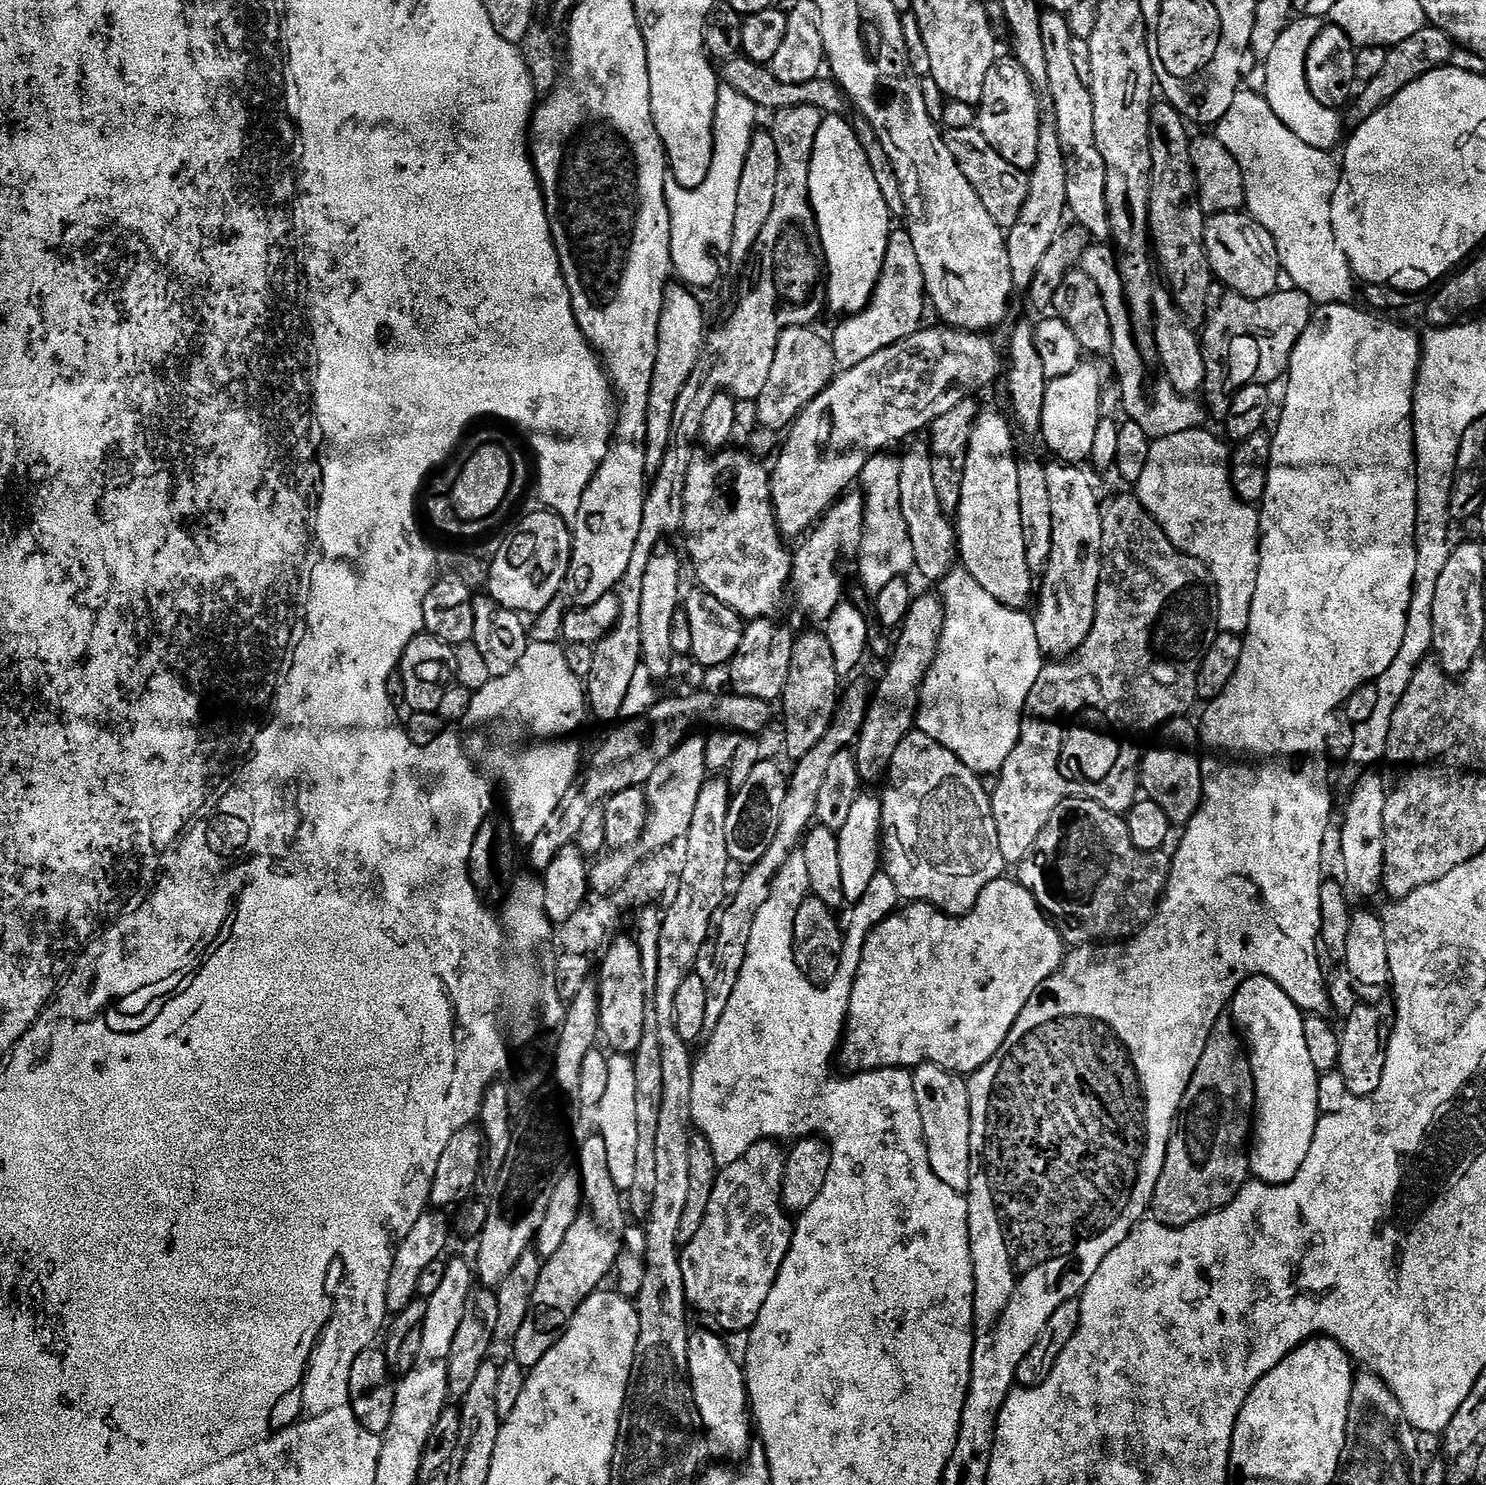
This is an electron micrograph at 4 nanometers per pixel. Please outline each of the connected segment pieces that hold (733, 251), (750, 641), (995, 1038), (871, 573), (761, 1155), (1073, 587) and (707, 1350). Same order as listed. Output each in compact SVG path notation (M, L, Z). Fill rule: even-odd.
M753 131L750 150L746 150L746 162L742 166L742 179L738 182L738 206L734 210L734 226L732 227L732 241L727 259L736 264L747 265L752 255L752 247L756 245L758 234L762 232L762 226L766 224L766 218L770 218L770 209L774 206L774 193L778 187L778 146L774 146L774 138L771 131Z
M772 618L753 620L744 629L744 637L738 646L735 658L727 665L726 671L732 679L731 691L737 696L762 698L776 702L783 697L784 687L790 674L794 632L783 628Z
M1001 878L990 882L982 890L976 905L964 916L947 916L939 912L929 904L918 904L915 902L905 903L897 907L892 915L877 926L866 938L866 946L862 950L862 962L858 966L858 974L854 982L854 990L850 994L850 1010L848 1011L848 1023L844 1026L844 1038L838 1049L838 1060L845 1064L849 1073L872 1072L876 1068L906 1068L915 1070L921 1064L937 1064L946 1069L947 1072L957 1074L971 1074L977 1072L1006 1042L1018 1014L1030 1002L1030 998L1046 982L1046 978L1053 976L1064 963L1066 945L1060 929L1049 917L1040 911L1040 905L1032 897L1032 889L1025 888L1019 879Z
M892 454L871 456L860 473L859 483L864 484L864 533L858 553L860 580L863 591L875 594L890 582L907 577L914 568L914 546L910 546L910 530L906 530L906 518L902 518L902 502L898 490L899 459Z
M763 1139L750 1146L750 1150L746 1150L738 1162L719 1169L714 1194L710 1194L710 1206L706 1206L706 1218L702 1218L698 1234L694 1234L689 1244L683 1245L680 1253L682 1282L689 1305L695 1311L697 1308L702 1315L709 1316L717 1324L713 1325L725 1333L744 1334L755 1326L792 1245L794 1220L786 1211L782 1198L785 1159L785 1149L777 1141Z
M1052 462L1046 467L1050 514L1054 514L1054 542L1048 565L1042 573L1044 581L1038 584L1034 619L1038 646L1048 658L1074 655L1078 646L1086 642L1086 634L1090 634L1096 617L1102 550L1101 501L1096 500L1096 488L1084 470L1063 462Z
M693 1331L688 1338L688 1378L692 1381L694 1402L704 1423L704 1435L710 1445L710 1452L721 1456L724 1462L740 1462L748 1455L754 1444L754 1419L748 1402L748 1384L744 1380L744 1370L739 1359L732 1357L730 1349L724 1345L725 1337L719 1331Z

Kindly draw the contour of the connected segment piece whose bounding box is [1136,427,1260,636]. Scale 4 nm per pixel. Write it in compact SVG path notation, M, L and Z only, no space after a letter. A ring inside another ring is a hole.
M1199 427L1151 441L1146 467L1136 483L1136 495L1143 508L1162 526L1171 544L1202 562L1211 574L1216 590L1216 628L1240 636L1250 626L1250 606L1258 586L1260 513L1255 505L1245 504L1233 491L1231 451L1229 445L1221 440L1206 428Z

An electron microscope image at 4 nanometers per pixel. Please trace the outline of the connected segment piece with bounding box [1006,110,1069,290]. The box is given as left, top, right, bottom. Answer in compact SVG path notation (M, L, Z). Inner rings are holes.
M1050 110L1043 113L1038 130L1038 158L1034 162L1032 171L1028 173L1028 193L1026 202L1022 206L1022 214L1018 214L1018 222L1014 222L1012 228L1006 232L1006 250L1010 254L1010 278L1012 287L1016 290L1026 290L1034 280L1034 274L1038 274L1038 266L1042 263L1042 257L1050 246L1064 231L1066 217L1069 215L1068 199L1066 198L1066 158L1062 154L1062 142L1058 142L1058 126L1056 115Z

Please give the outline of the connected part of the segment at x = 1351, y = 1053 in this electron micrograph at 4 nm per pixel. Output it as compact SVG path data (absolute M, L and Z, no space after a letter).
M1391 999L1379 1000L1376 1004L1363 1002L1344 1020L1344 1029L1339 1029L1340 1062L1338 1071L1346 1078L1349 1097L1372 1096L1382 1082L1382 1070L1388 1057L1388 1043L1392 1037L1392 1027L1396 1025L1396 1005Z

